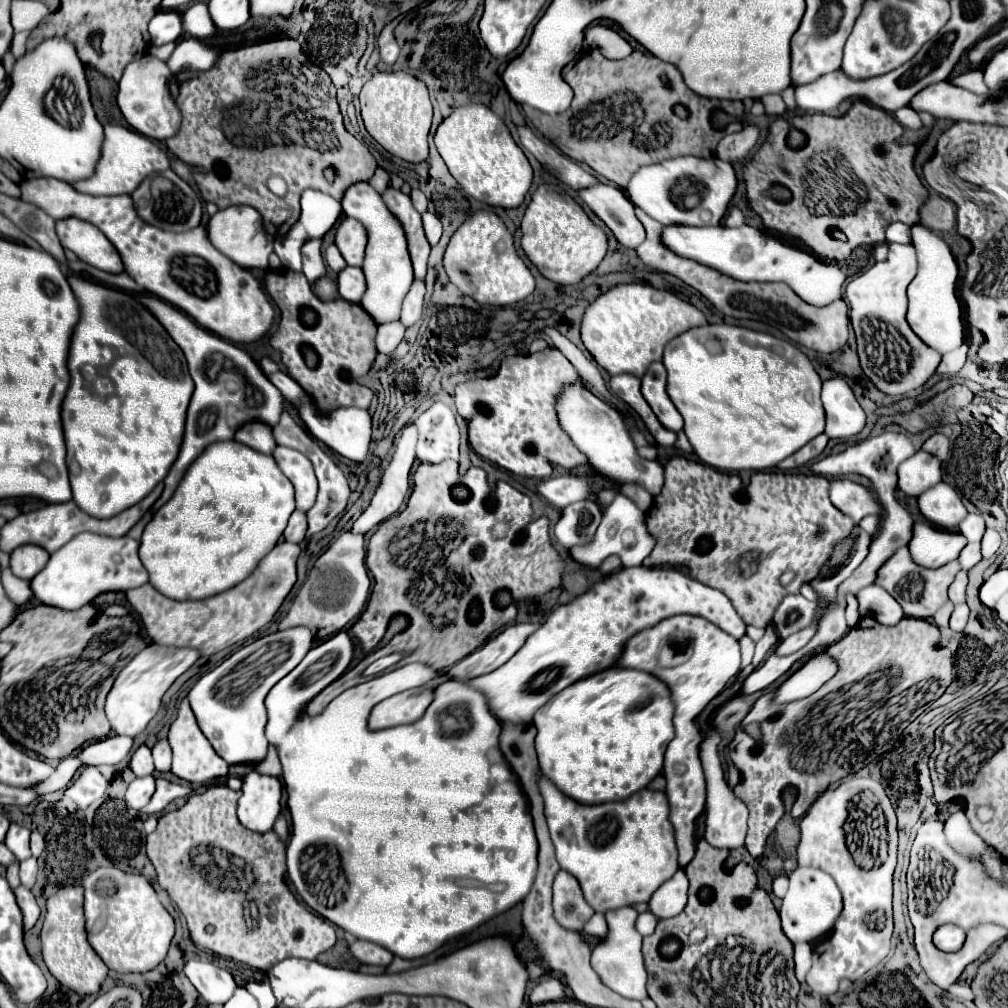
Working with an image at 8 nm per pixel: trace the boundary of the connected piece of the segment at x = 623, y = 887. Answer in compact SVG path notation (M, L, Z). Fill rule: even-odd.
M541 771L537 785L545 801L545 817L549 823L553 845L557 849L557 861L561 869L569 871L579 879L583 895L595 911L605 913L607 909L619 909L633 903L647 903L653 891L679 869L675 829L669 821L669 801L663 791L641 789L625 801L583 805L561 793Z

